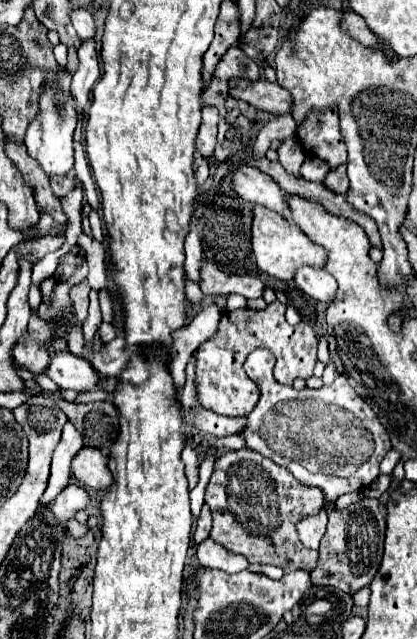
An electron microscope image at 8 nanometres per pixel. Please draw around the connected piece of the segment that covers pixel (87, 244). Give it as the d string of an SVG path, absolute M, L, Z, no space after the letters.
M85 233L79 235L77 245L85 251L87 255L87 263L89 263L89 283L93 289L103 289L107 283L107 275L109 275L109 267L107 267L107 253L103 249L103 245L95 239L89 239Z

